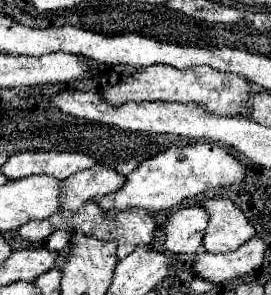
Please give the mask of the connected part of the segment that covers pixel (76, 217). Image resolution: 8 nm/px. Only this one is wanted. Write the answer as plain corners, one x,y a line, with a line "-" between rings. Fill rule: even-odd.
88,202
88,206
84,206
84,208
76,210
76,212
62,210
60,214
54,214
48,220
28,222
18,232
20,232
20,236
24,240
42,242
56,230
66,230
70,234
86,234
86,236
94,236
94,238
100,238
100,240
118,240
118,244
120,244
118,258
126,258
138,244
150,244
152,242
152,238
154,238
154,220
150,218
150,214
146,210
118,212
118,210
104,210
98,204

